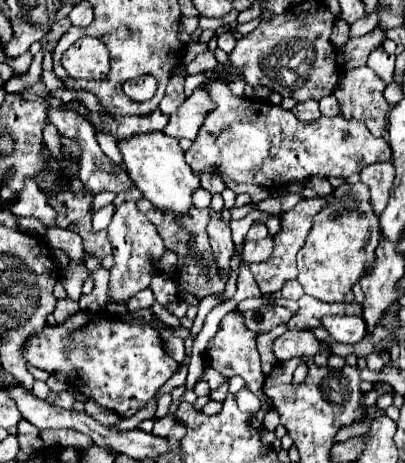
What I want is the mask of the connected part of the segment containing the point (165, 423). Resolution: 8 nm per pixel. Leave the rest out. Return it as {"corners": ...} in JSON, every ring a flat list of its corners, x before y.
{"corners":[[165,415,163,419,157,419,151,433,155,437,165,437,165,433,169,433,169,429,173,429,173,415]]}

